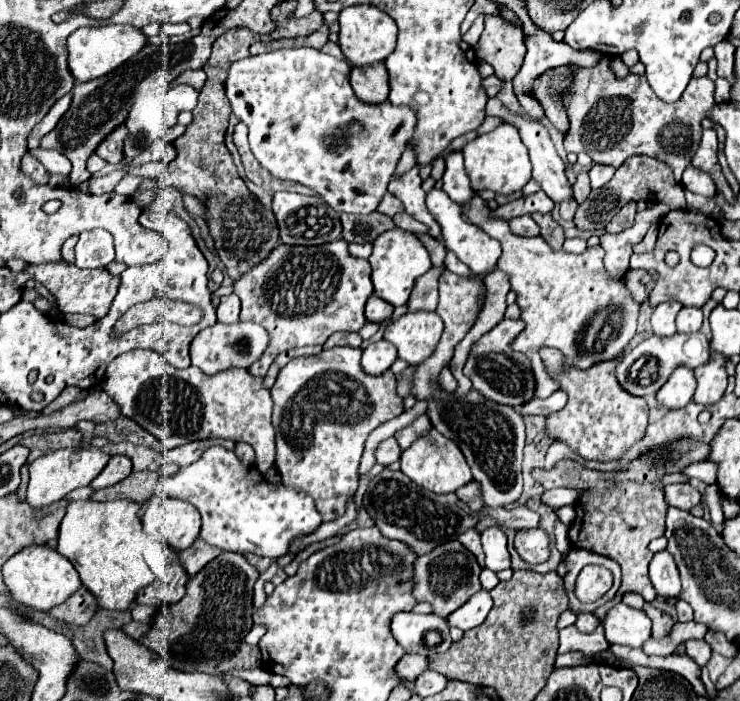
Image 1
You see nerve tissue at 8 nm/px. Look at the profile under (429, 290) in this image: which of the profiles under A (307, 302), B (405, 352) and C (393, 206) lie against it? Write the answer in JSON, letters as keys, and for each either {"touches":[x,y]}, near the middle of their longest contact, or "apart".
{"A":"apart","B":{"touches":[421,311]},"C":"apart"}

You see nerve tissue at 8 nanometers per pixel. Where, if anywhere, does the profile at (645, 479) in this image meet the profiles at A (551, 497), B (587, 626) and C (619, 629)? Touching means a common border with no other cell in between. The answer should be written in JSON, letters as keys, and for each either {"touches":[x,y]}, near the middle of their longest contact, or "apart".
{"A":{"touches":[570,488]},"B":{"touches":[597,617]},"C":{"touches":[610,609]}}

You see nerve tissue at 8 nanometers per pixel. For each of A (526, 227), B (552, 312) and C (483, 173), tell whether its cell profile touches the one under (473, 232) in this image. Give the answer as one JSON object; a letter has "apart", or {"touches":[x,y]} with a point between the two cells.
{"A":"apart","B":{"touches":[485,233]},"C":"apart"}

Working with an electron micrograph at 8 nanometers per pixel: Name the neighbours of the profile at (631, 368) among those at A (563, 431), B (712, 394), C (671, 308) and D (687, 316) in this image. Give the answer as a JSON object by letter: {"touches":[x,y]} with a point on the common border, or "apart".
{"A":{"touches":[621,384]},"B":{"touches":[704,363]},"C":{"touches":[664,335]},"D":{"touches":[687,332]}}

